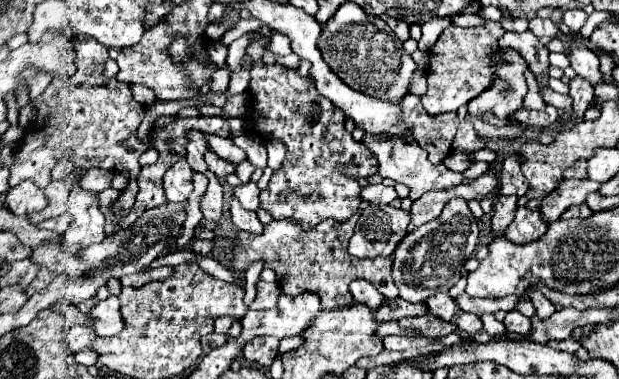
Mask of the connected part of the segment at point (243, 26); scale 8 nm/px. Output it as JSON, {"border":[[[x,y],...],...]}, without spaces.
{"border":[[[251,17],[249,19],[240,18],[237,25],[235,25],[233,29],[230,29],[229,31],[227,31],[227,33],[225,33],[220,43],[222,43],[225,46],[228,46],[233,42],[233,40],[243,35],[243,33],[257,31],[262,26],[263,26],[263,23],[255,19],[254,17]]]}

